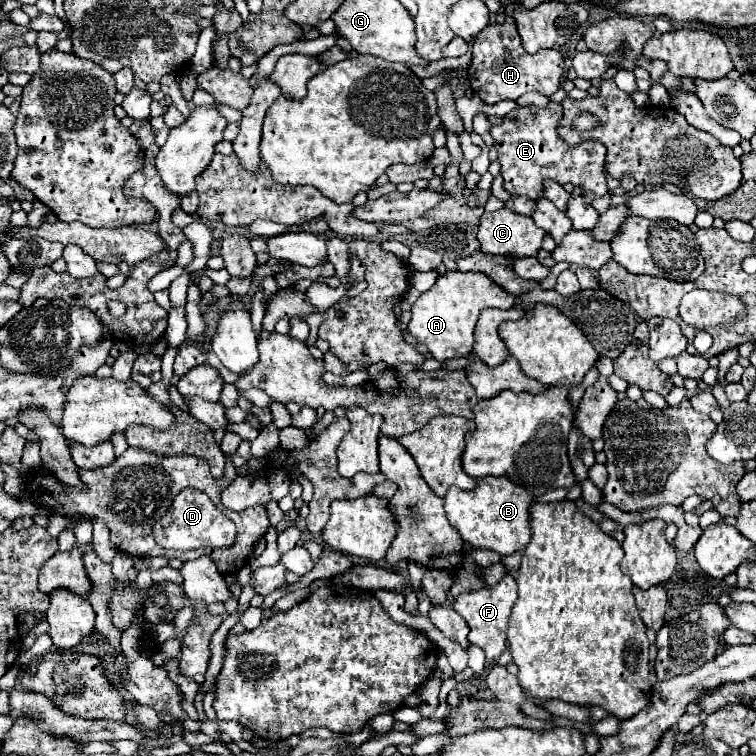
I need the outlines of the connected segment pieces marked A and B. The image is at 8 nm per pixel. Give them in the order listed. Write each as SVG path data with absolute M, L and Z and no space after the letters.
M447 272L439 276L435 286L423 292L417 302L411 306L411 320L407 324L407 332L415 336L415 340L425 346L431 356L439 362L465 356L473 350L475 342L475 324L479 314L485 308L501 308L507 310L515 304L513 296L507 294L503 288L493 284L485 274L475 272Z
M485 476L473 490L449 488L449 492L445 494L445 512L451 526L457 528L461 538L469 542L473 548L485 548L499 552L501 556L509 556L517 550L523 550L525 544L529 544L531 502L533 496L519 484L507 480L505 476Z

